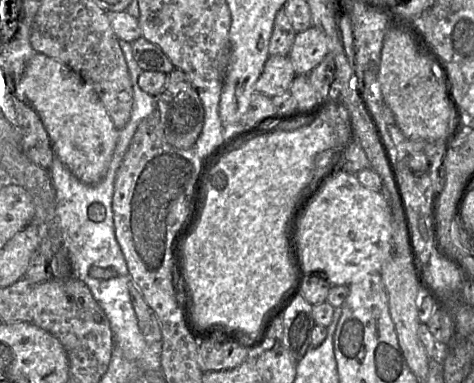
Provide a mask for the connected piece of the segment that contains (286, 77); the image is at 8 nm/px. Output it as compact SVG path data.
M272 55L267 59L263 72L256 83L256 92L275 97L287 91L296 77L288 55Z

